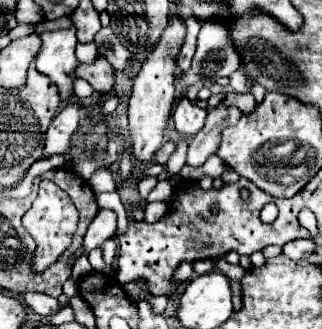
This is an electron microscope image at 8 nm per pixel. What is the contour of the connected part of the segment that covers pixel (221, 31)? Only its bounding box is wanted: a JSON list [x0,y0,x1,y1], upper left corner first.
[176,19,238,97]

